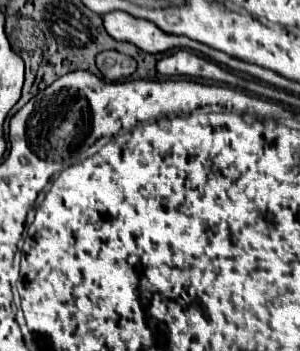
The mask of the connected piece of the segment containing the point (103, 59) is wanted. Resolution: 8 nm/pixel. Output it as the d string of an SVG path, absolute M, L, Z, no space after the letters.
M109 50L97 56L97 68L105 76L105 80L123 80L137 70L137 62L131 56L125 56L117 50Z

